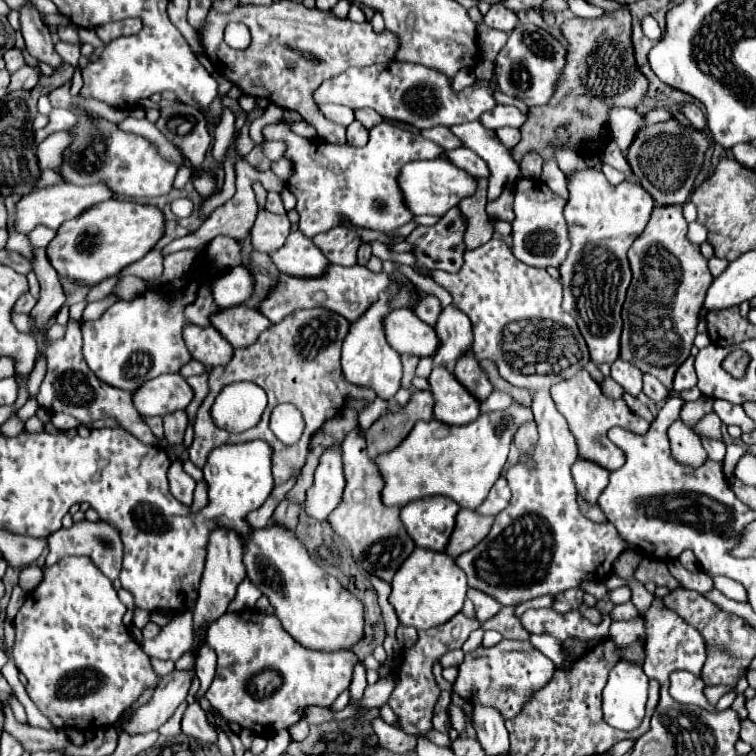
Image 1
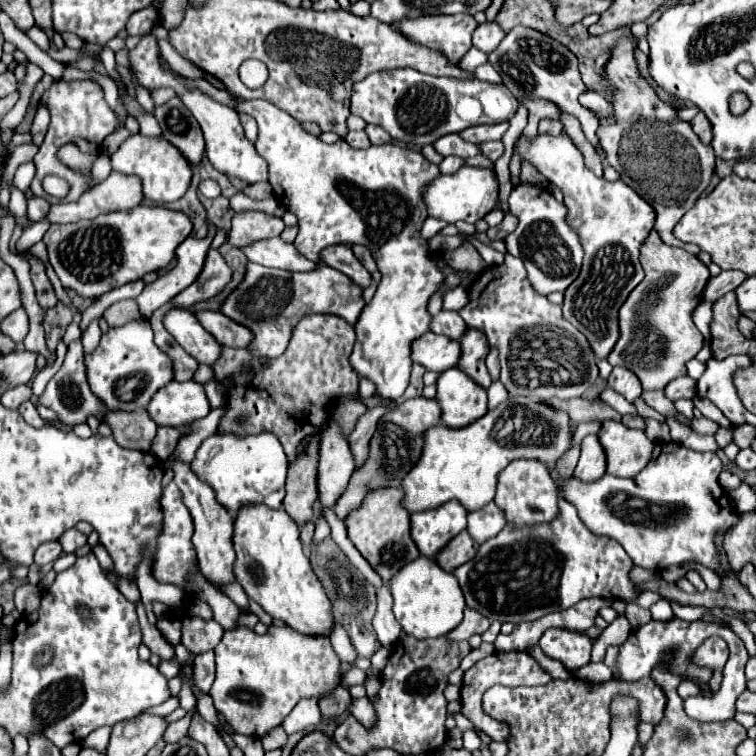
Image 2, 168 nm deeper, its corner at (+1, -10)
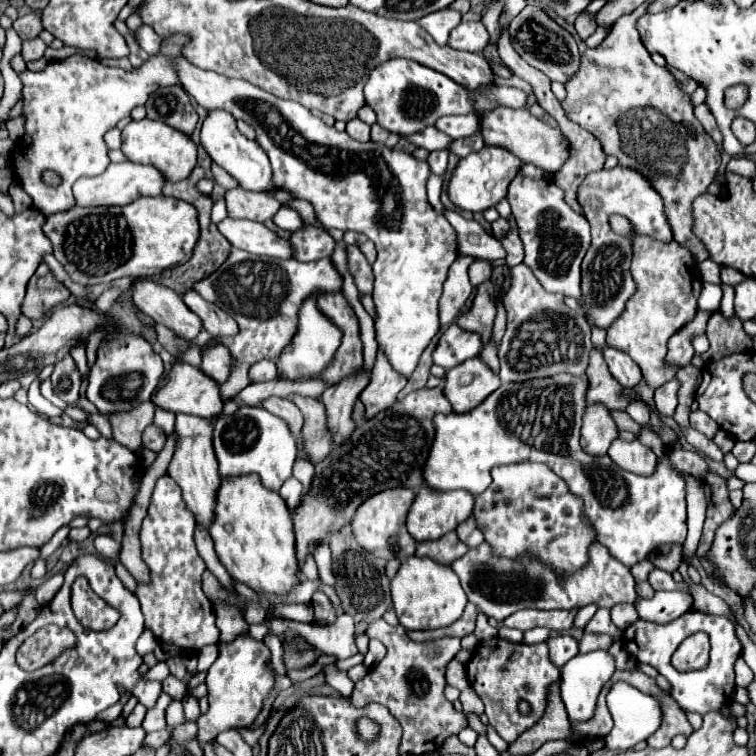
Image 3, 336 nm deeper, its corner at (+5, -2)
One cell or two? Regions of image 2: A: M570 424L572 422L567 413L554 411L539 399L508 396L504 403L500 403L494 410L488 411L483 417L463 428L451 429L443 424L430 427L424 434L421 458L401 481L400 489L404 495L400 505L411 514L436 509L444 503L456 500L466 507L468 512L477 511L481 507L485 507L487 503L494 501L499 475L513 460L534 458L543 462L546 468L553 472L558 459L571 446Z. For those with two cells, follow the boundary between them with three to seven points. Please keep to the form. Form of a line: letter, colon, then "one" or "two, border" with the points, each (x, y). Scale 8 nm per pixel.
A: one

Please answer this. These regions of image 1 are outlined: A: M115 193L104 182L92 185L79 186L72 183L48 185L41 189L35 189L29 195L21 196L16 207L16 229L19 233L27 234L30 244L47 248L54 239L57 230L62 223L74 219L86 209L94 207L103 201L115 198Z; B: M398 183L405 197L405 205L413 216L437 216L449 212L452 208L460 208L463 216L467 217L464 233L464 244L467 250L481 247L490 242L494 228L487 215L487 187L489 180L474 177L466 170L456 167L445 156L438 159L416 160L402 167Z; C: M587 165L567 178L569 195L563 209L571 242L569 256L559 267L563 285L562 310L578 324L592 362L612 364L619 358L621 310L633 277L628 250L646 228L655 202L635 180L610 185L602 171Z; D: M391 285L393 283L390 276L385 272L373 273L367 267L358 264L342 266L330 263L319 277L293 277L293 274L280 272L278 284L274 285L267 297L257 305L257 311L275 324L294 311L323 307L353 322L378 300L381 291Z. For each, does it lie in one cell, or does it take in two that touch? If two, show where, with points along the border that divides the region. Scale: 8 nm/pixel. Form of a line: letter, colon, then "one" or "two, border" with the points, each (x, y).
A: two, border (56, 230), (44, 224), (37, 224), (27, 234)
B: two, border (478, 178), (474, 193), (467, 196), (458, 205), (459, 207)
C: one
D: one

